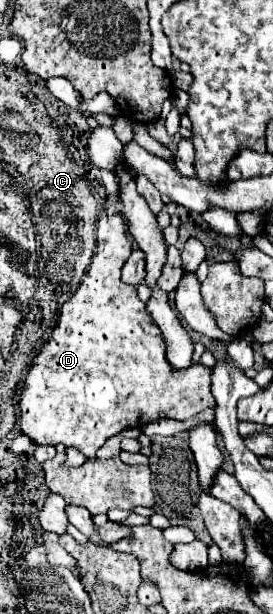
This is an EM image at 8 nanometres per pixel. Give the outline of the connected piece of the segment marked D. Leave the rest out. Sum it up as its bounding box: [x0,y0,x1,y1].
[19,214,215,456]

